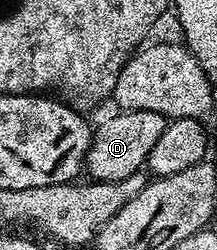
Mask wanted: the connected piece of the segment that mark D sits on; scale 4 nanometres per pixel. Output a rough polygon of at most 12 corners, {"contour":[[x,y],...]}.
{"contour":[[114,112],[94,128],[87,173],[122,181],[148,162],[167,119]]}

